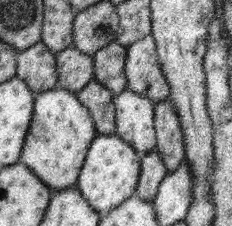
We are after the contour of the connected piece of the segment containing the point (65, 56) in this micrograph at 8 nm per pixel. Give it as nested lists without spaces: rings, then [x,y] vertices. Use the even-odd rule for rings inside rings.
[[[70,45],[55,53],[55,64],[58,70],[58,87],[70,92],[79,92],[93,79],[92,55],[82,53]]]

